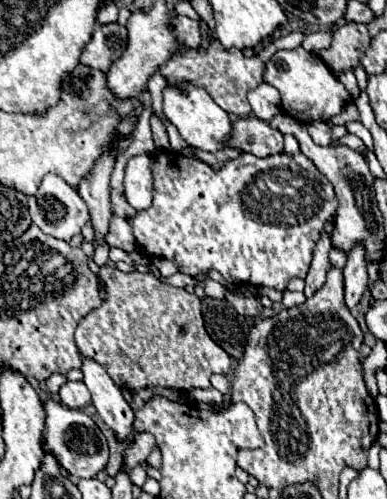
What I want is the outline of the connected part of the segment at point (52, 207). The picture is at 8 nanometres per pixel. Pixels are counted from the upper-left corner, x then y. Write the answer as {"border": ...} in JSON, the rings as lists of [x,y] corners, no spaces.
{"border":[[[48,174],[44,176],[38,192],[28,200],[28,206],[30,206],[30,218],[32,218],[32,224],[36,224],[44,234],[52,236],[52,238],[58,238],[58,240],[70,240],[72,236],[80,234],[82,226],[90,220],[90,214],[88,214],[88,208],[84,204],[84,200],[80,198],[80,194],[70,188],[60,176],[56,174]]]}

